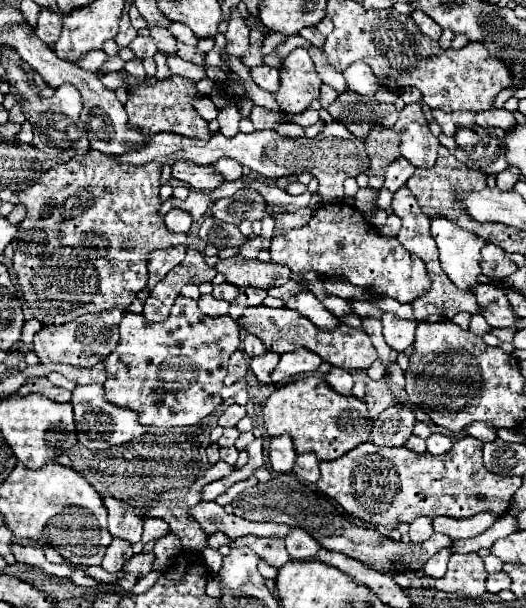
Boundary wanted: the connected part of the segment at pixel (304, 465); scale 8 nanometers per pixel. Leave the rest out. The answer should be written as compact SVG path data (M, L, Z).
M303 453L303 455L299 455L297 461L295 461L295 467L293 467L293 473L295 473L299 479L303 479L303 481L315 483L315 481L319 479L319 475L321 475L317 457L315 457L313 453Z

